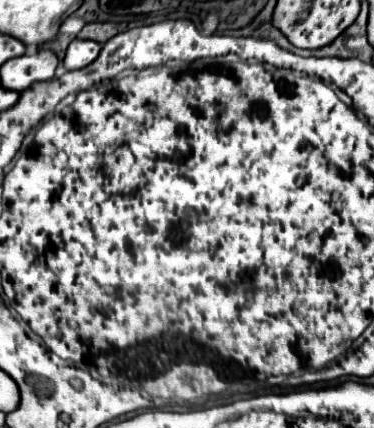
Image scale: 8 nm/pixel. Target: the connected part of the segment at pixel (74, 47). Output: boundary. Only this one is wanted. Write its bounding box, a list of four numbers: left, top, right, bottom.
[63,40,101,70]

